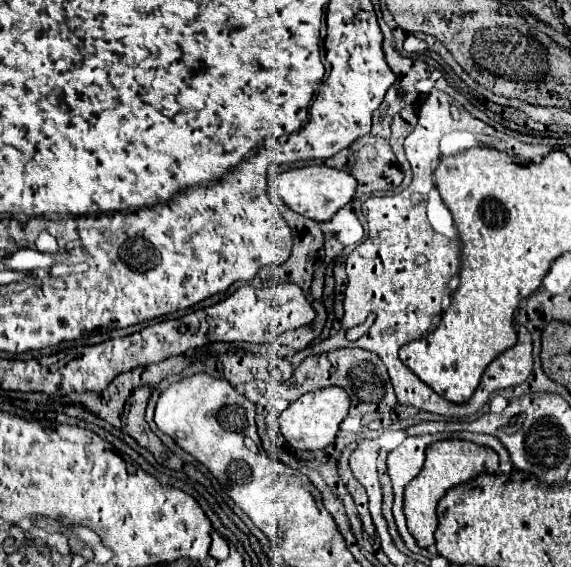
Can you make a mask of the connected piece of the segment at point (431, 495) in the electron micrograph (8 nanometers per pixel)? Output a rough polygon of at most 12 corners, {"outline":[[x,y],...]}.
{"outline":[[460,439],[426,449],[406,485],[404,515],[418,547],[434,545],[448,489],[496,473],[498,455]]}

